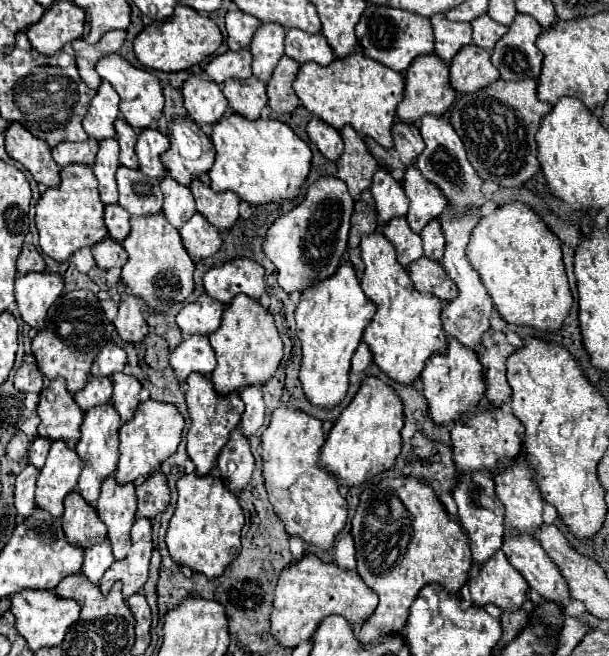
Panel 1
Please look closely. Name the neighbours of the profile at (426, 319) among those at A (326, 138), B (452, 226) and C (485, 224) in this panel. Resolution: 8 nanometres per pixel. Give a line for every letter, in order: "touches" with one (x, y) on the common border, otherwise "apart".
A: apart
B: touches (441, 321)
C: apart

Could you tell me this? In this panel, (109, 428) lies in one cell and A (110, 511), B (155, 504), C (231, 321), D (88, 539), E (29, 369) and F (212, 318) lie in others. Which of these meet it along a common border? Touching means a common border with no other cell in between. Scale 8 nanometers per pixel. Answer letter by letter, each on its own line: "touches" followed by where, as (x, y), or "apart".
A: touches (100, 488)
B: apart
C: apart
D: touches (84, 498)
E: apart
F: apart

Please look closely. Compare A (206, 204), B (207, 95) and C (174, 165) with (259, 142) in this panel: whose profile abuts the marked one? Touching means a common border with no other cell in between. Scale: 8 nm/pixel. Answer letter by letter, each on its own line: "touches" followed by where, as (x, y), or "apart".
A: touches (221, 191)
B: touches (221, 117)
C: touches (214, 155)

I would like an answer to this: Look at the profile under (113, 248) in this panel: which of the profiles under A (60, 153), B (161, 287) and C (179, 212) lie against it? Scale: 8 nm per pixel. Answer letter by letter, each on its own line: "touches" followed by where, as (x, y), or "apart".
A: apart
B: touches (125, 252)
C: apart

